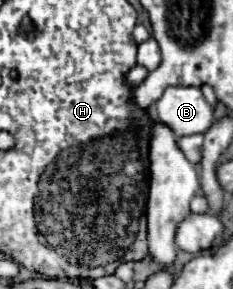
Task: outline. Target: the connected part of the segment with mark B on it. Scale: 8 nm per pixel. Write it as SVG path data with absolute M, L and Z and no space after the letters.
M168 87L164 95L154 105L156 119L164 121L178 137L182 135L194 135L194 133L206 133L208 125L214 121L214 107L204 99L200 87Z

